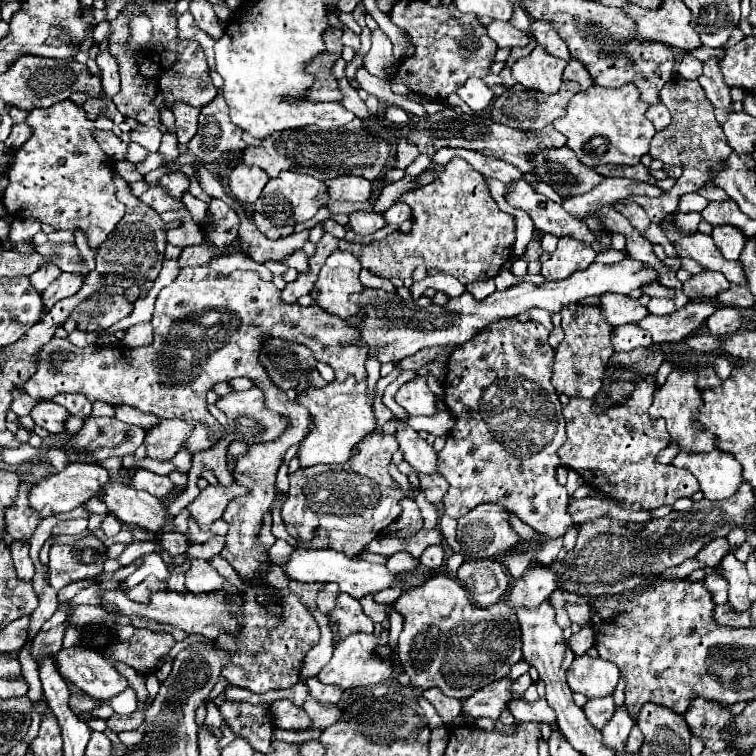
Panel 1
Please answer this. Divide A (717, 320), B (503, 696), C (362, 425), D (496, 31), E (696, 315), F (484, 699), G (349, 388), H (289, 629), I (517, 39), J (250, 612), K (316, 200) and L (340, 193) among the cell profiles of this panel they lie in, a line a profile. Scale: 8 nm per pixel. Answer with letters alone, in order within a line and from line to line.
A
B F
C G
D I
E
H J
K
L

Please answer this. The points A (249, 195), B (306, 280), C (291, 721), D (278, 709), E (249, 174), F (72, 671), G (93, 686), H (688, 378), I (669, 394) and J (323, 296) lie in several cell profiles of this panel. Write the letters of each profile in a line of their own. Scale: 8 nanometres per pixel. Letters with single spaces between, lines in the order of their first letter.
A E
B
C D
F G
H I
J

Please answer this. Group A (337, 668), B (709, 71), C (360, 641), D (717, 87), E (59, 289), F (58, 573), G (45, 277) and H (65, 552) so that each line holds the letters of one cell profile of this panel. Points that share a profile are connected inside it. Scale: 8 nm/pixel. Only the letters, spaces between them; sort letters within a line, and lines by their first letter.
A C
B D
E
F H
G

